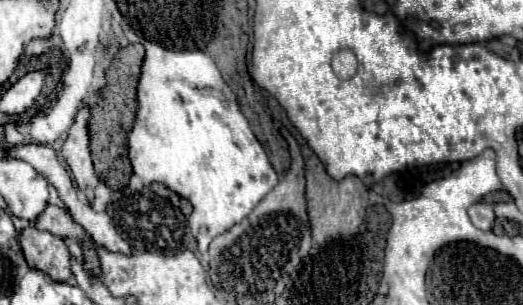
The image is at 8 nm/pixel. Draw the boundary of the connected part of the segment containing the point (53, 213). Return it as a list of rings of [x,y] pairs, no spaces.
[[[48,204],[42,214],[34,220],[34,226],[38,230],[48,230],[60,238],[64,236],[72,236],[82,244],[82,238],[90,238],[86,234],[86,230],[82,230],[82,226],[78,226],[76,222],[72,222],[70,214],[64,208],[58,208],[54,204]]]

